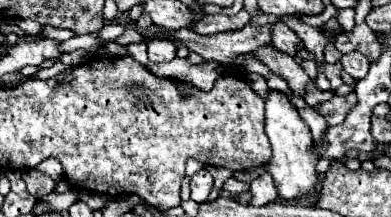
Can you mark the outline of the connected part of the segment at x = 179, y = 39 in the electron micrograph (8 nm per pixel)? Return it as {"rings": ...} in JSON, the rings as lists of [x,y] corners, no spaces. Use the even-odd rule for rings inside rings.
{"rings":[[[247,25],[241,31],[229,31],[229,33],[217,33],[217,35],[199,35],[193,29],[181,29],[181,31],[169,31],[167,39],[171,39],[175,45],[185,45],[189,51],[199,53],[205,61],[217,61],[221,65],[231,65],[235,57],[253,53],[261,45],[271,43],[271,29],[273,25]]]}

